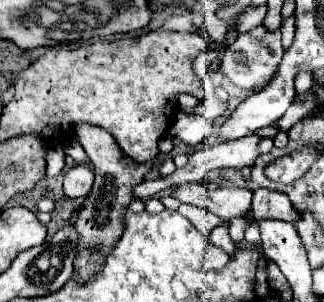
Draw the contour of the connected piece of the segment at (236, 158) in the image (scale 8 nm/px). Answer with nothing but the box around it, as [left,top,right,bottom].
[134,134,262,198]

